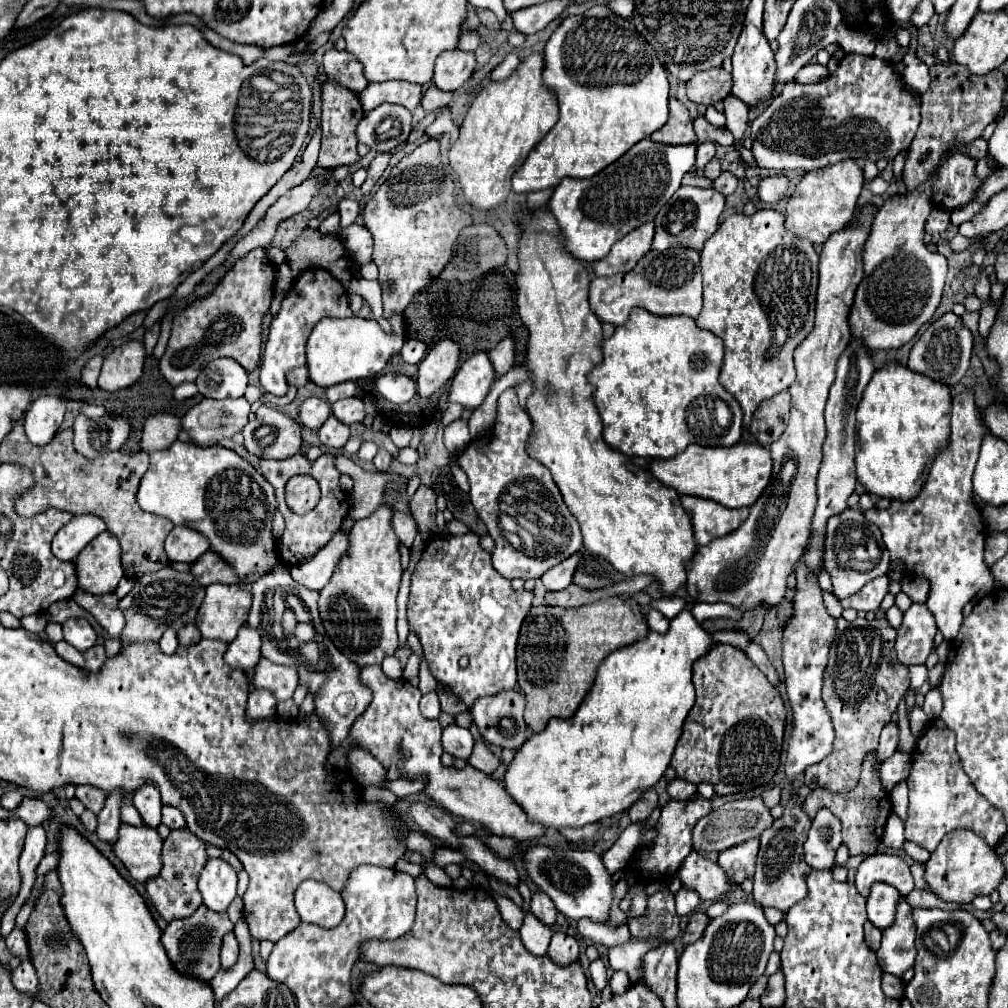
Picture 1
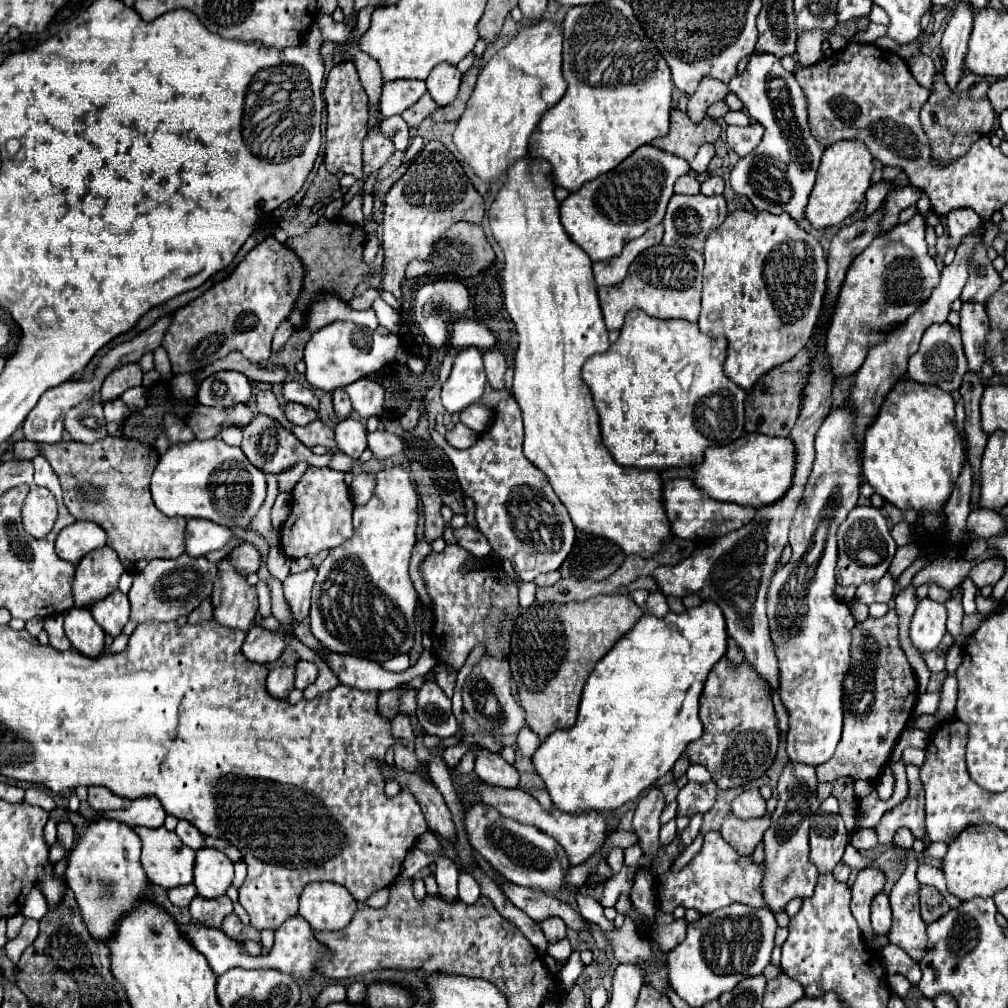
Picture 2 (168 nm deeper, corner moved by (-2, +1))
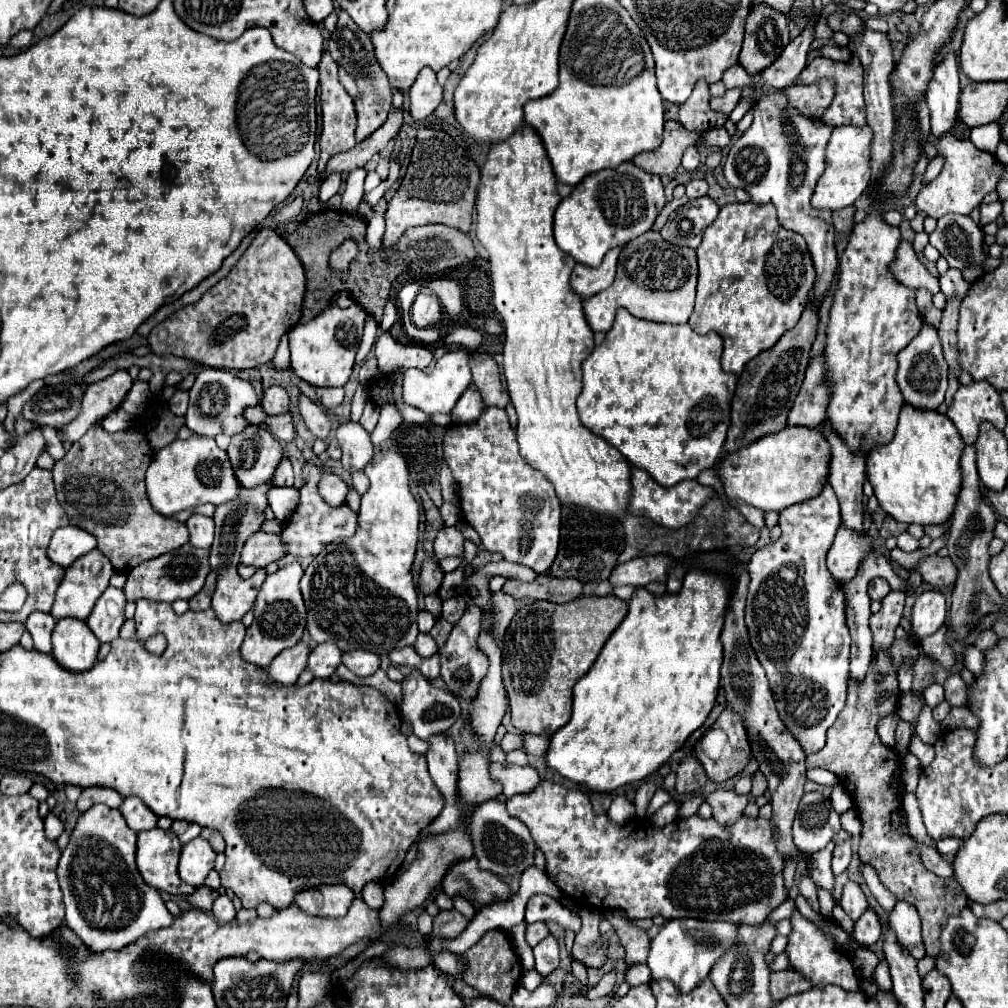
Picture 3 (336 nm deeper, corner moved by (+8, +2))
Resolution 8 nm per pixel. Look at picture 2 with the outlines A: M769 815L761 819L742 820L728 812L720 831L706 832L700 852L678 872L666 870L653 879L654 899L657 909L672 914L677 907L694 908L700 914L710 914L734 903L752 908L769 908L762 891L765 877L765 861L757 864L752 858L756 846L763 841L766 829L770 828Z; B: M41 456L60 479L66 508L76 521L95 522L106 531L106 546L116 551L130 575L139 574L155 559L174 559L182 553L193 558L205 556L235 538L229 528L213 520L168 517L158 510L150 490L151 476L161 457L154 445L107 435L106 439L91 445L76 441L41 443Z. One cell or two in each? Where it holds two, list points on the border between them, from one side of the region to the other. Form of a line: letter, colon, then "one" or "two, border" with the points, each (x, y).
A: two, border (719, 831), (720, 835), (738, 852), (751, 855)
B: two, border (187, 519), (184, 532), (185, 552)

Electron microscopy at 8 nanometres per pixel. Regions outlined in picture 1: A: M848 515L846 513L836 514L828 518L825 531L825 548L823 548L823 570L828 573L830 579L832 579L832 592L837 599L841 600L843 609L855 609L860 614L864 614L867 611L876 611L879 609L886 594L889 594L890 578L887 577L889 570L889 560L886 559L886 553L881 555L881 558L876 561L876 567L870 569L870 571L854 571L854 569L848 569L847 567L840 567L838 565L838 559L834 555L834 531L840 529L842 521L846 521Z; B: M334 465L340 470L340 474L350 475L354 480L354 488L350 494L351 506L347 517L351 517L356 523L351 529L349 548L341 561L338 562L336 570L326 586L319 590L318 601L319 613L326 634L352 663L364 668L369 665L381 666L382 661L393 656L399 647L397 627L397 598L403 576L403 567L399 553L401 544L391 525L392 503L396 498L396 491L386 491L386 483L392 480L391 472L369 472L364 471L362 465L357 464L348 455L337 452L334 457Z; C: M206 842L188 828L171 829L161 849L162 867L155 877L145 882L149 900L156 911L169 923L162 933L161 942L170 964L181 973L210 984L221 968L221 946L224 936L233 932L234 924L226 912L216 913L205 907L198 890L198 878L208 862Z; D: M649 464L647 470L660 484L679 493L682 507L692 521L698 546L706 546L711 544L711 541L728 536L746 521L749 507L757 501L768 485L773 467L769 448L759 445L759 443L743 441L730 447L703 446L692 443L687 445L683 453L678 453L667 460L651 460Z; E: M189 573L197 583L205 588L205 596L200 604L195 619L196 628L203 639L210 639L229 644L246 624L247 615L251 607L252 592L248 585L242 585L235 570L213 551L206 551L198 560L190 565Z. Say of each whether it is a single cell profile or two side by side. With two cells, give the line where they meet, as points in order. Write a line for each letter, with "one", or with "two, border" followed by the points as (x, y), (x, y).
A: two, border (886, 575), (876, 576), (857, 592), (841, 600)
B: two, border (387, 492), (382, 497), (383, 503), (379, 507), (368, 516), (356, 521)
C: two, border (202, 903), (192, 914), (184, 918), (175, 918), (169, 924)
D: two, border (680, 496), (689, 494), (715, 500), (730, 508), (748, 508)
E: two, border (241, 584), (214, 582), (205, 588)

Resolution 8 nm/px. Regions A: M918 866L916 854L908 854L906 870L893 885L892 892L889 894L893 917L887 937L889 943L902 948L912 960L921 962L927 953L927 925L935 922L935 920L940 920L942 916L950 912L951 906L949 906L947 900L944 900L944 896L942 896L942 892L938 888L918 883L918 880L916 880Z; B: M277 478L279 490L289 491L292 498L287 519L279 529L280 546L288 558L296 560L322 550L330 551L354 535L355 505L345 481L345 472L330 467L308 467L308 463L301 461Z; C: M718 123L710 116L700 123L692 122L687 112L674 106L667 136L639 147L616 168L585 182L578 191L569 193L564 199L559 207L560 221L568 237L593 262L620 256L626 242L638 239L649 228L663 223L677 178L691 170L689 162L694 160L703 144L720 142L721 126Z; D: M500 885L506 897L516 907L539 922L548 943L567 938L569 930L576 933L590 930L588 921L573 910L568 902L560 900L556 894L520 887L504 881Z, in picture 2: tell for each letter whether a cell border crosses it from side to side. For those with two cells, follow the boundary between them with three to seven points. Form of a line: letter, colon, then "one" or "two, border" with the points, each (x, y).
A: two, border (921, 884), (917, 891), (919, 913), (927, 924)
B: two, border (309, 467), (300, 475), (299, 480), (292, 487), (291, 491)
C: two, border (650, 145), (659, 150), (682, 157), (688, 162)
D: two, border (539, 923), (550, 916), (558, 916), (568, 930)

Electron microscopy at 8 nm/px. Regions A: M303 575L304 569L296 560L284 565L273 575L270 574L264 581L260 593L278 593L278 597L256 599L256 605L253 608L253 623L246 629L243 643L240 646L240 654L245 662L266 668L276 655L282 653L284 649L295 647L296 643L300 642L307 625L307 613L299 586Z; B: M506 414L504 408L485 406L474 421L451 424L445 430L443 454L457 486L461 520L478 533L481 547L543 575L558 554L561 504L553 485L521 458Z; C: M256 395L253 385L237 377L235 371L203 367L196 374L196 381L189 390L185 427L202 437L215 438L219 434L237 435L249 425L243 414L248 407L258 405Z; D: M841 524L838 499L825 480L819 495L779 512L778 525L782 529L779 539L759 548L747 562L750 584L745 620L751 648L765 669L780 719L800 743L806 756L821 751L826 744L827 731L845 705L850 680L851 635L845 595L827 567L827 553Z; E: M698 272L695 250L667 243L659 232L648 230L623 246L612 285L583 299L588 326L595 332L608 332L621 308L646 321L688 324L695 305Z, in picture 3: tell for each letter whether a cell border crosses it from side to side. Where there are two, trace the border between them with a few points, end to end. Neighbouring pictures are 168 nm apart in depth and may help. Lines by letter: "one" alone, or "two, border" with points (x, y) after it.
A: one
B: one
C: one
D: one
E: one

